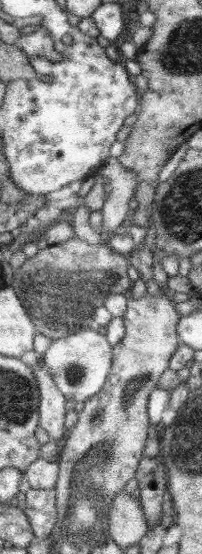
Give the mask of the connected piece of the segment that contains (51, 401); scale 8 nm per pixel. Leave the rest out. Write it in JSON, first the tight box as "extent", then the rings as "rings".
{"extent":[31,363,68,443],"rings":[[[39,363],[31,364],[31,371],[35,373],[37,387],[39,387],[39,426],[49,435],[51,440],[56,443],[63,439],[68,429],[65,426],[65,408],[67,400],[65,396],[55,387],[52,377],[39,368]]]}

